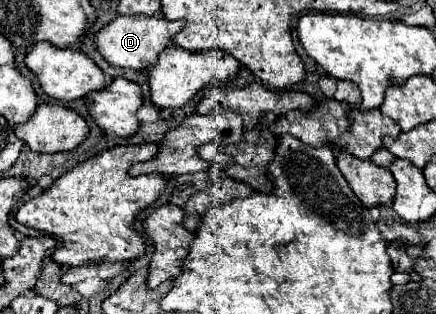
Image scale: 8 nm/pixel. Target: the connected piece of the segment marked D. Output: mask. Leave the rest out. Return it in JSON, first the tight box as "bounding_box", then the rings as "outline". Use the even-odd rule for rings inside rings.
{"bounding_box":[95,16,185,72],"outline":[[[117,16],[107,26],[103,26],[99,32],[95,32],[95,46],[99,54],[113,66],[121,68],[133,68],[139,72],[147,72],[149,66],[157,62],[159,52],[163,52],[171,38],[183,28],[185,24],[181,20],[165,20],[159,16]]]}

